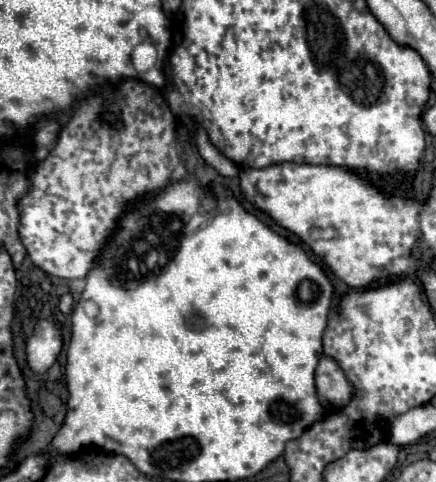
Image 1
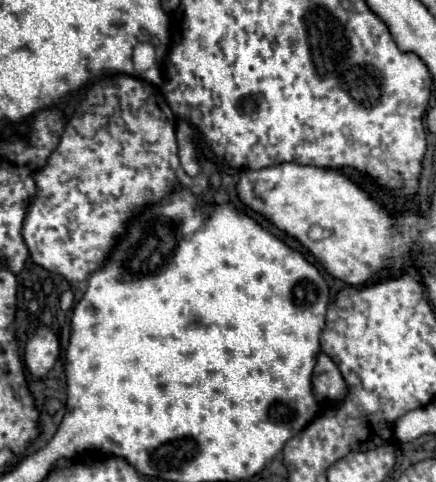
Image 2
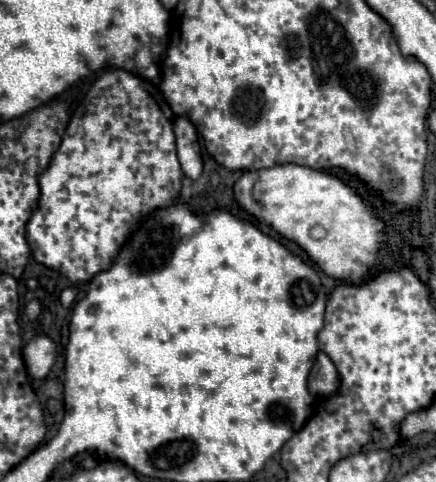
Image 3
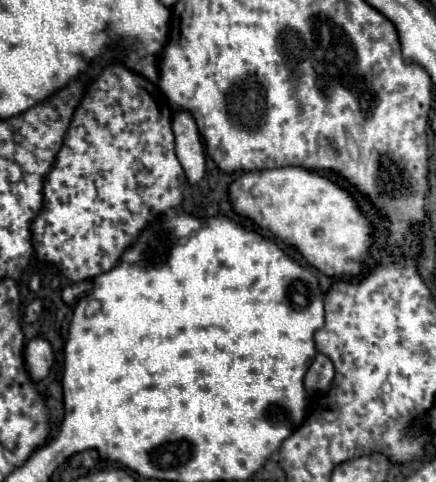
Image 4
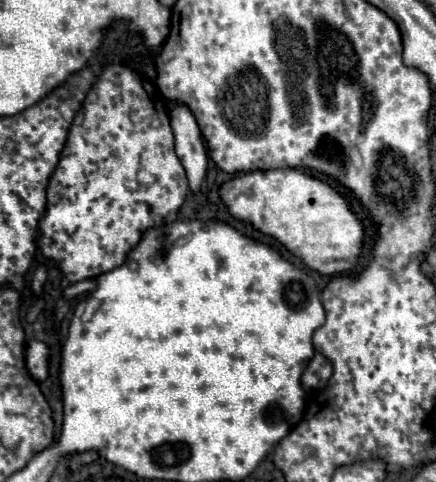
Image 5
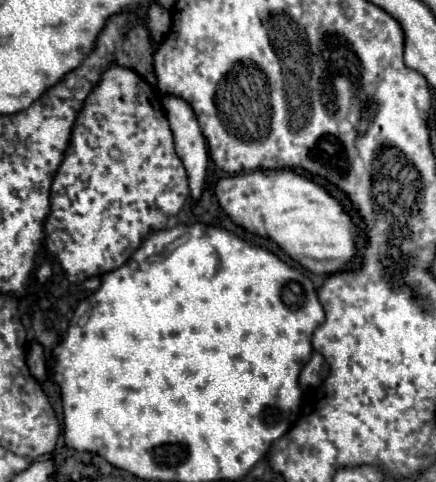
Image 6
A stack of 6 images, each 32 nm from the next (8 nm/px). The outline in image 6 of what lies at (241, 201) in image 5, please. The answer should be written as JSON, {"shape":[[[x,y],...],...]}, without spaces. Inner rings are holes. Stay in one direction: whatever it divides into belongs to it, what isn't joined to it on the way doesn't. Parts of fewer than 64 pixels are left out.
{"shape":[[[256,170],[220,178],[216,198],[224,214],[242,230],[270,238],[284,254],[312,274],[332,274],[354,258],[356,226],[342,204],[322,186],[292,170]]]}

